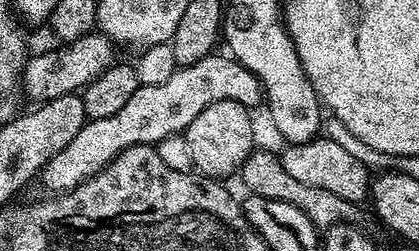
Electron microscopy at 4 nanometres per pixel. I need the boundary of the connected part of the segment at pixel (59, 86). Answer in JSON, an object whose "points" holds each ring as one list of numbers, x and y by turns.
{"points":[[91,33,80,37,78,40,67,43,58,47,59,51,46,51,43,55,31,54,26,61,26,69,22,72,20,80,21,86,24,88,24,95,31,99,31,104,50,103,56,97,64,97,81,92,92,81,96,81,96,77,100,77,100,73,104,73,116,62,116,44,114,44,107,35,101,33]]}

